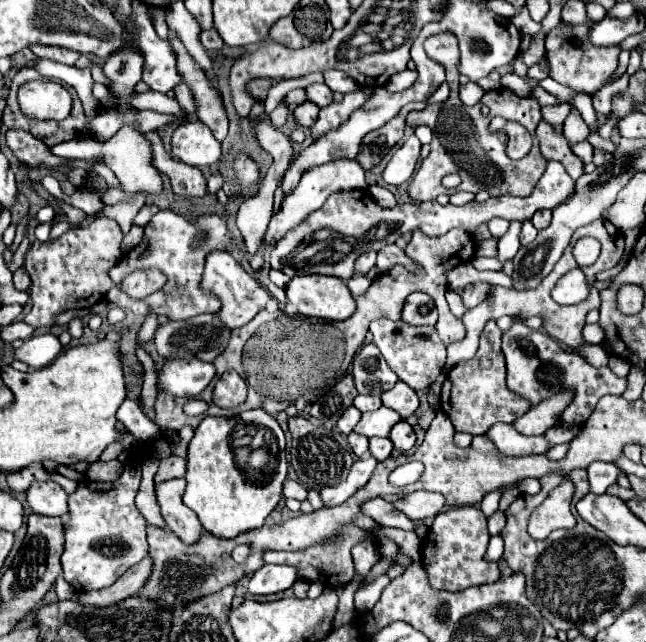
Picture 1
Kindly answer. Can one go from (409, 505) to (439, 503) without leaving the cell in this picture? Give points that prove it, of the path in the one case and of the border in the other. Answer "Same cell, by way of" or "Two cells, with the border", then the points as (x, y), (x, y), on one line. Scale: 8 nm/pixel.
Same cell, by way of (424, 500)

